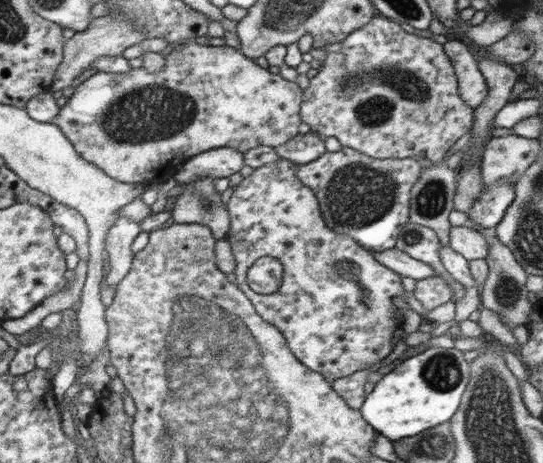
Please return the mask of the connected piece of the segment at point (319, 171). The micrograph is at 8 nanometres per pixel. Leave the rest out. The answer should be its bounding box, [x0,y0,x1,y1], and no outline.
[296,147,421,253]

